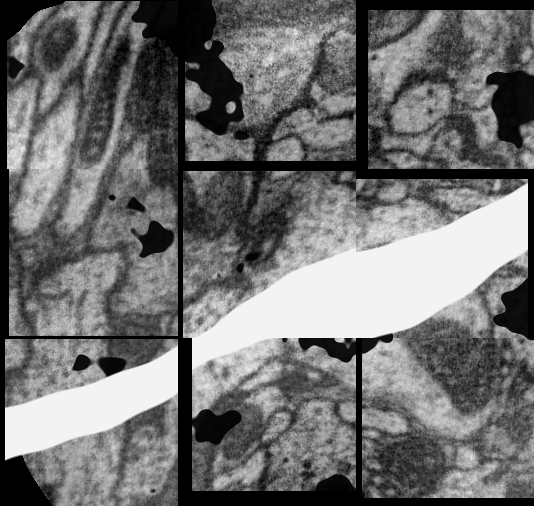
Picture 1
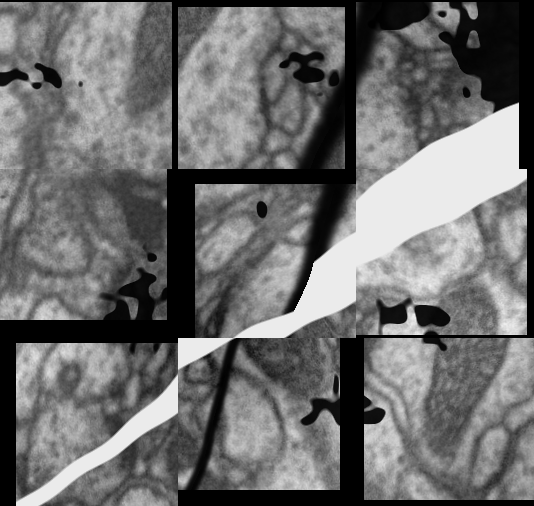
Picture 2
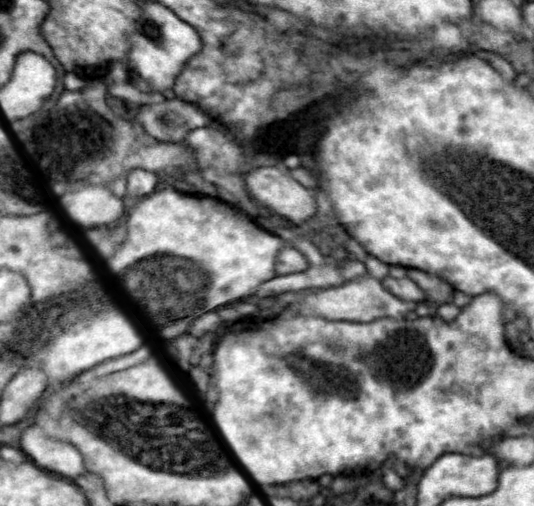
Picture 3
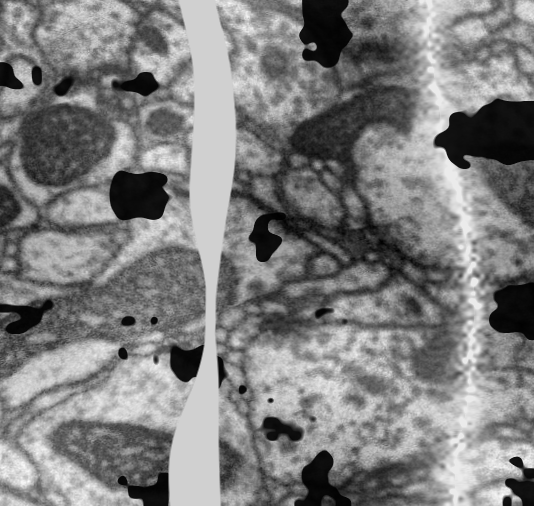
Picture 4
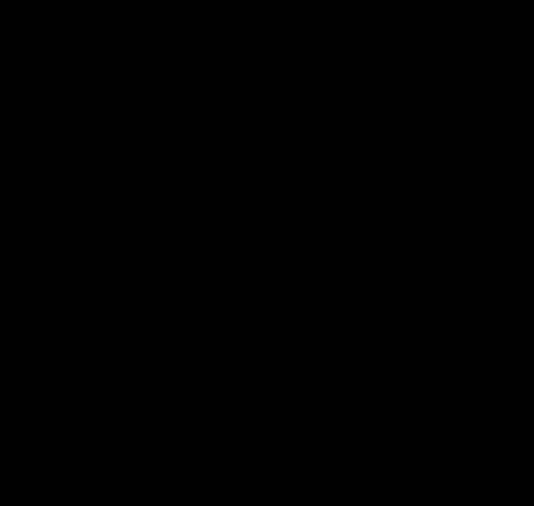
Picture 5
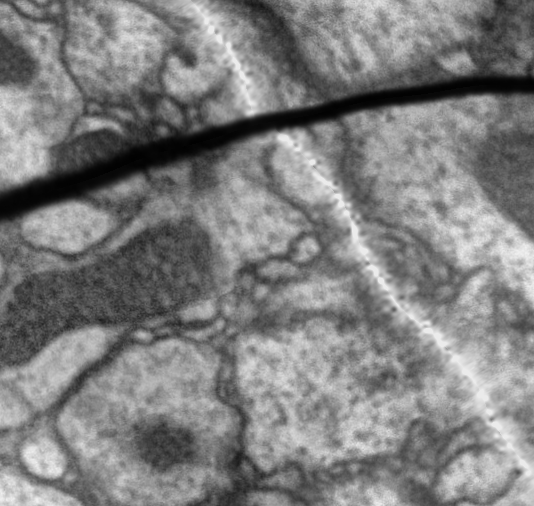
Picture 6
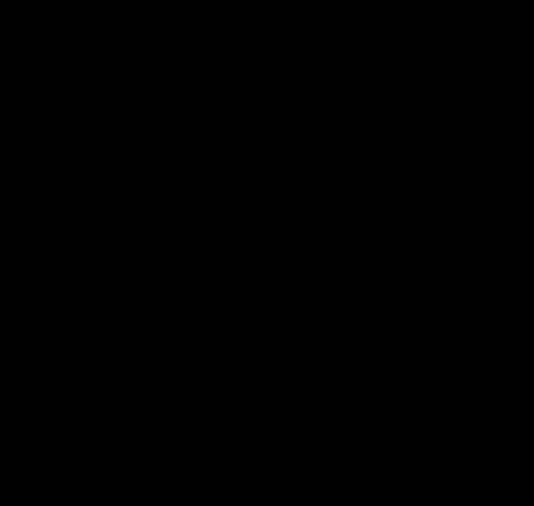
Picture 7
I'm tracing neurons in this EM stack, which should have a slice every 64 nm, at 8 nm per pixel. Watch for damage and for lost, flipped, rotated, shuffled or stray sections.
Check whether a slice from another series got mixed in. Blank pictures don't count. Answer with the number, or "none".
1

